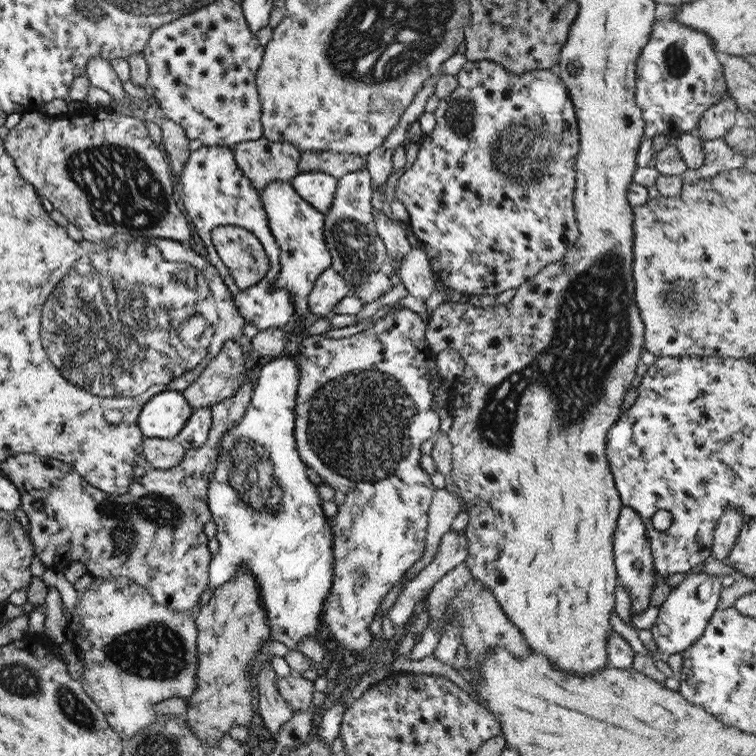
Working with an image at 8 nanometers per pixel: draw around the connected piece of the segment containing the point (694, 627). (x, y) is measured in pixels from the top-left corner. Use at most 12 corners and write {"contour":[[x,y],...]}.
{"contour":[[684,574],[650,629],[663,657],[701,636],[721,577]]}

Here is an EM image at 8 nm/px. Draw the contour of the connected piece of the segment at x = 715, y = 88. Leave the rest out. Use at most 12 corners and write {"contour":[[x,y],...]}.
{"contour":[[654,21],[636,62],[633,100],[695,130],[725,99],[710,38]]}

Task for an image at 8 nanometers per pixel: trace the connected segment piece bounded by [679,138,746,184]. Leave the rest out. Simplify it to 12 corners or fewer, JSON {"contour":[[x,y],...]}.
{"contour":[[722,139],[701,141],[699,168],[687,168],[681,182],[695,184],[744,166],[746,156]]}

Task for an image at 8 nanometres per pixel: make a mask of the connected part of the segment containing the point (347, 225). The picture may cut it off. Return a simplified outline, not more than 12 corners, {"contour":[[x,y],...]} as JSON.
{"contour":[[366,167],[340,176],[324,216],[330,268],[348,282],[385,270]]}

